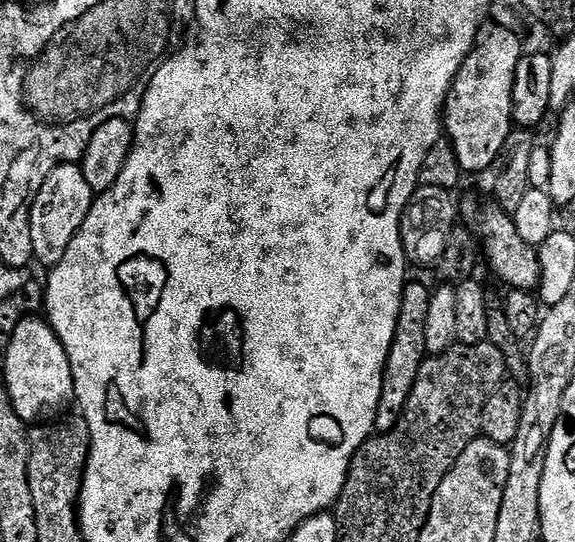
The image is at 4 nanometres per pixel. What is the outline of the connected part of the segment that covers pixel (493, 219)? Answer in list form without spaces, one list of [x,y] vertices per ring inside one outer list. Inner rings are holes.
[[[467,195],[457,205],[457,213],[460,220],[467,225],[468,232],[479,242],[479,247],[492,273],[504,284],[506,288],[519,289],[532,292],[538,288],[540,279],[540,265],[538,252],[521,239],[517,232],[514,218],[502,215],[500,212],[485,213],[473,195]]]

